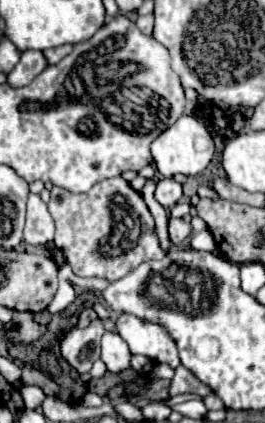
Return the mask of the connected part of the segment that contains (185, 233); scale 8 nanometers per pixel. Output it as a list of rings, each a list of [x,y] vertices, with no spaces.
[[[170,219],[170,223],[168,223],[168,233],[170,233],[170,241],[172,241],[174,245],[180,245],[184,239],[190,237],[192,225],[186,223],[186,221],[182,221],[182,219]]]

